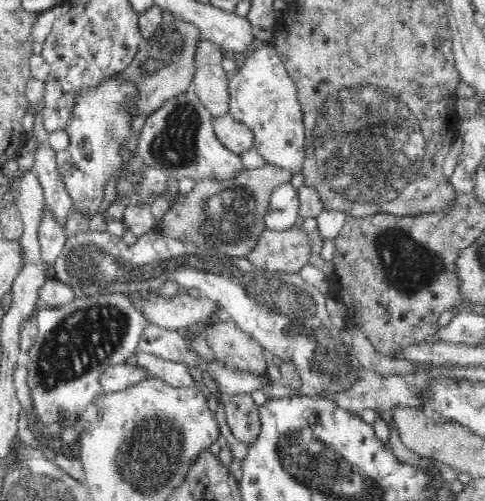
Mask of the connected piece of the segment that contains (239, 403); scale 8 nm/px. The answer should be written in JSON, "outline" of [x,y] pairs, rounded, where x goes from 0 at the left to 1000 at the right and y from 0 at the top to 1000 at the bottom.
{"outline":[[[515,786],[466,794],[464,836],[482,874],[497,886],[522,886],[538,866],[536,814]]]}

